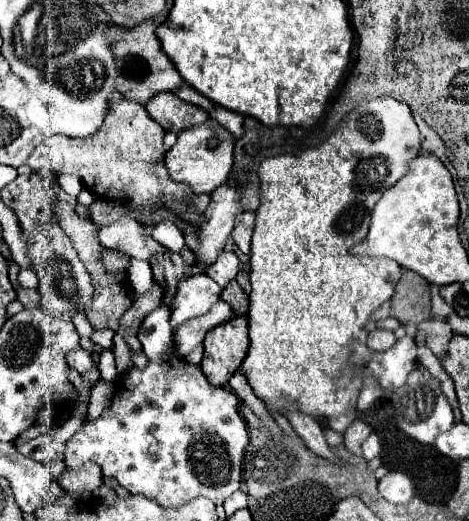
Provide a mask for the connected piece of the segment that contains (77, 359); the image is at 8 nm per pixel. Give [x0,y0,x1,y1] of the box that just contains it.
[67,347,93,373]

